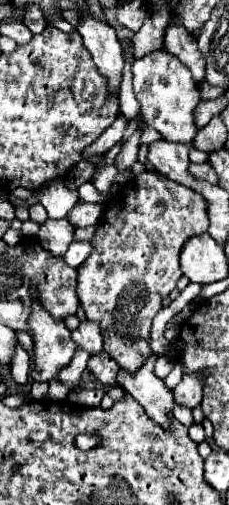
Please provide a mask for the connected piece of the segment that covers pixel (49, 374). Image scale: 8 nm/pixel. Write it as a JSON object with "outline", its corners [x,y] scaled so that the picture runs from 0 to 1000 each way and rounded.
{"outline":[[[140,570],[140,626],[122,630],[131,642],[131,669],[148,673],[148,689],[140,689],[140,729],[131,729],[131,745],[157,756],[227,756],[253,752],[262,733],[288,729],[332,697],[332,677],[306,669],[306,653],[288,650],[279,638],[253,638],[245,630],[227,630],[201,610],[183,610],[175,594],[157,590],[157,570]]]}

